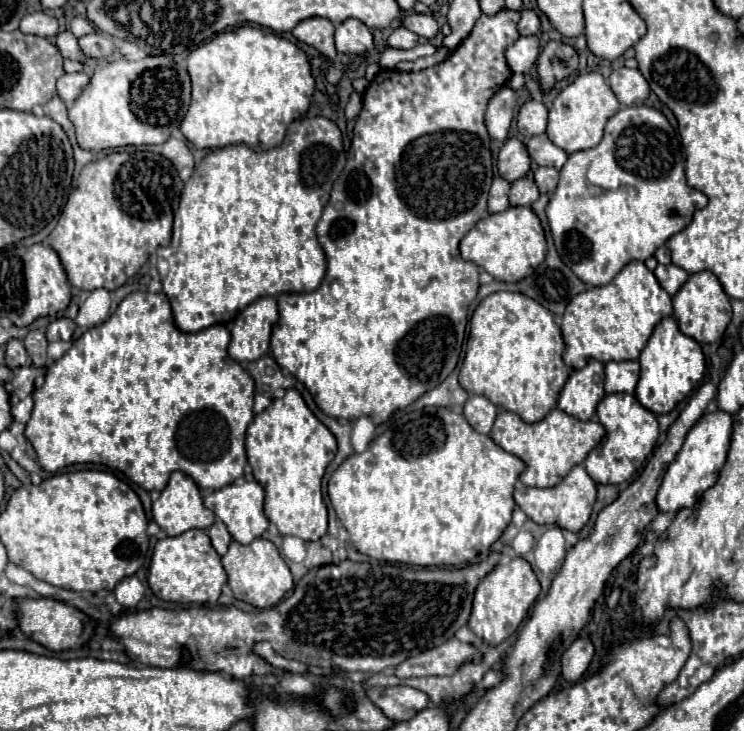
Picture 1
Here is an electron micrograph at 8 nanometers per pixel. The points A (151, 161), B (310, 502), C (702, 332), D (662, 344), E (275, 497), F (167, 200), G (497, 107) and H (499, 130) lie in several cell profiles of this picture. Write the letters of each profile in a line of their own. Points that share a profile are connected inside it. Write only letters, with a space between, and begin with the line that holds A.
A F
B E
C
D
G H

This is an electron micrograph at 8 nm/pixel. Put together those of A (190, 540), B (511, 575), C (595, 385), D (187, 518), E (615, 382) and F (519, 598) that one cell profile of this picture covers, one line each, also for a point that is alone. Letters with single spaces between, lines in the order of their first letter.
A
B F
C
D
E

